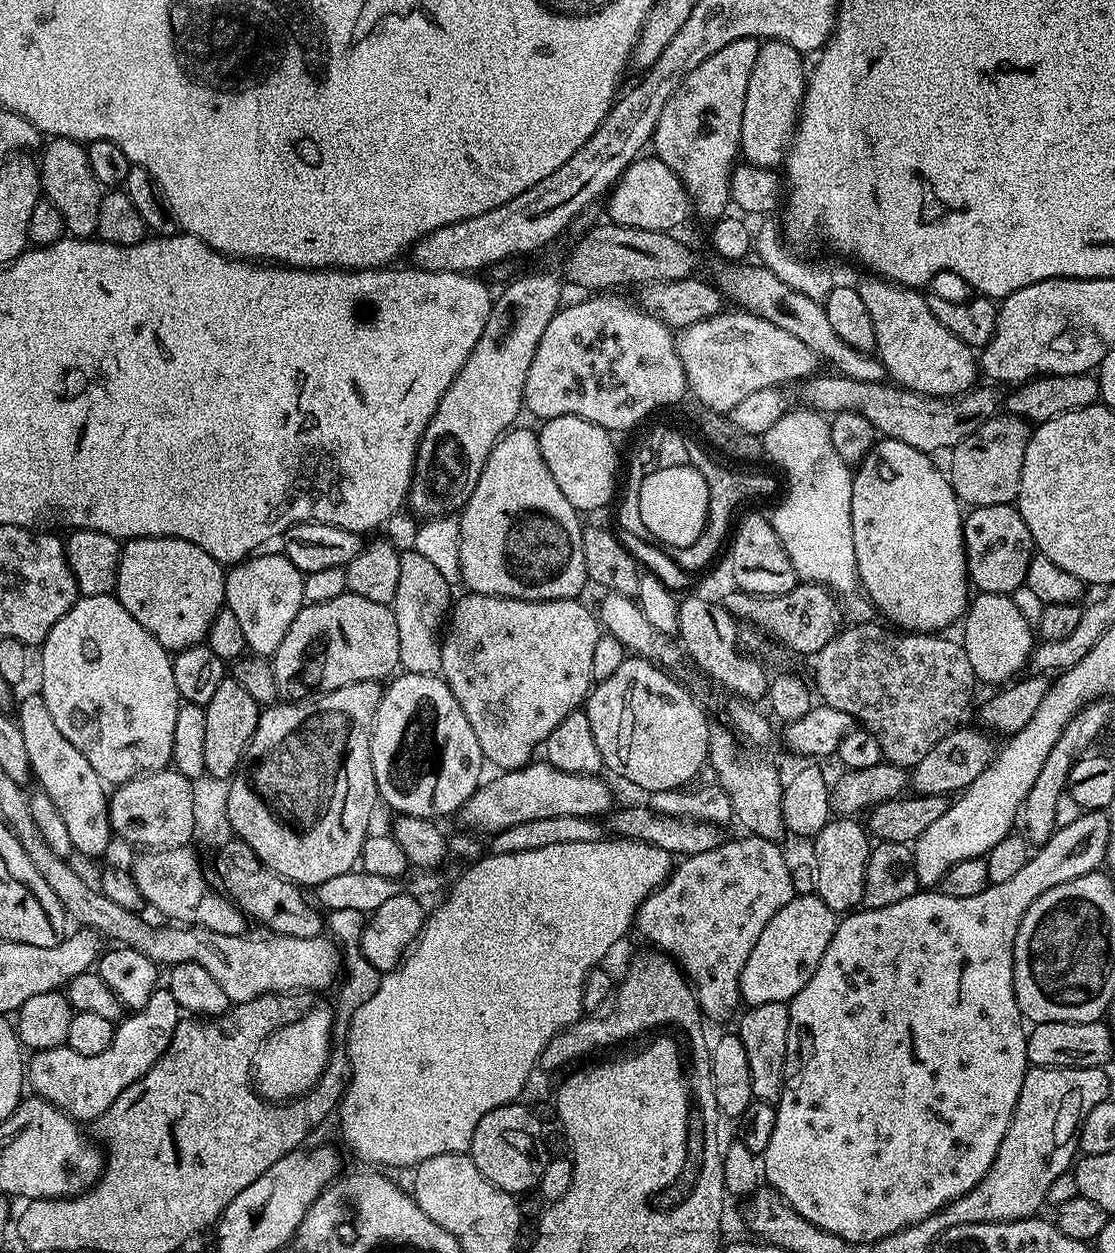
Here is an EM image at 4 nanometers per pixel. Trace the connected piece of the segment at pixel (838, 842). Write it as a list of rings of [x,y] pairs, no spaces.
[[[832,818],[811,841],[812,852],[816,855],[815,895],[837,914],[847,914],[859,909],[864,898],[870,836],[865,825],[858,821],[856,818]]]

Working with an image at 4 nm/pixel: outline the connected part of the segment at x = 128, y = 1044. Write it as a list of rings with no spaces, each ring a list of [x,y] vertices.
[[[174,994],[152,996],[150,1002],[146,1002],[146,1006],[125,1015],[116,1024],[114,1038],[110,1042],[110,1046],[106,1046],[106,1050],[102,1050],[102,1054],[87,1056],[86,1054],[78,1054],[78,1050],[70,1050],[66,1046],[32,1052],[26,1064],[27,1087],[31,1091],[33,1088],[36,1091],[33,1093],[39,1099],[50,1101],[55,1108],[61,1108],[73,1120],[77,1122],[85,1122],[84,1120],[95,1122],[108,1109],[110,1102],[114,1102],[114,1098],[118,1098],[118,1094],[122,1094],[122,1090],[126,1090],[126,1086],[130,1086],[138,1078],[142,1078],[142,1074],[146,1074],[157,1064],[160,1056],[170,1046],[174,1030],[180,1025],[181,1019],[182,1010],[178,1006]]]

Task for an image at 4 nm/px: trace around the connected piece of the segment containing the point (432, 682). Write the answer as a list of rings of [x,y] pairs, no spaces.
[[[405,671],[397,675],[389,688],[383,689],[376,721],[372,727],[372,765],[379,799],[393,808],[393,813],[405,816],[441,818],[459,813],[465,802],[476,793],[482,783],[486,761],[478,737],[470,727],[458,698],[439,675]]]

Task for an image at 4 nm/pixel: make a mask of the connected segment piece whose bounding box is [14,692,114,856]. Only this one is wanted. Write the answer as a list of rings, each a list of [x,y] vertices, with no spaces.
[[[39,692],[19,697],[20,709],[14,712],[14,719],[22,730],[26,741],[26,754],[30,754],[32,774],[41,791],[50,794],[62,822],[66,822],[66,831],[70,833],[70,842],[77,853],[84,856],[100,856],[114,840],[112,823],[108,817],[109,793],[104,793],[106,782],[96,773],[94,766],[86,762],[82,750],[73,746],[58,730],[46,702]]]

